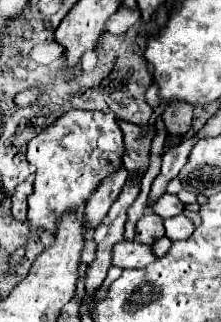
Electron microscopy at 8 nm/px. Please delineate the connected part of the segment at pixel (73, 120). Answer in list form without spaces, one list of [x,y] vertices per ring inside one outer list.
[[[68,111],[28,141],[26,159],[36,167],[34,193],[28,197],[28,223],[56,231],[56,221],[68,207],[84,207],[102,179],[122,165],[122,131],[112,113]]]

